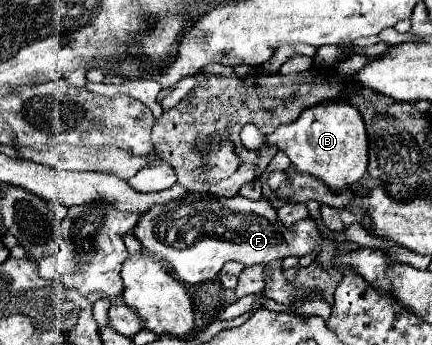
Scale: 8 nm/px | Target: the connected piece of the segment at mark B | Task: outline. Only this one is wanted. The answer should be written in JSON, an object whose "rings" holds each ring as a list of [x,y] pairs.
{"rings":[[[323,101],[307,107],[297,121],[279,125],[269,135],[269,141],[287,153],[297,171],[321,179],[331,191],[351,187],[351,183],[357,183],[367,171],[369,139],[361,113],[349,101]]]}

